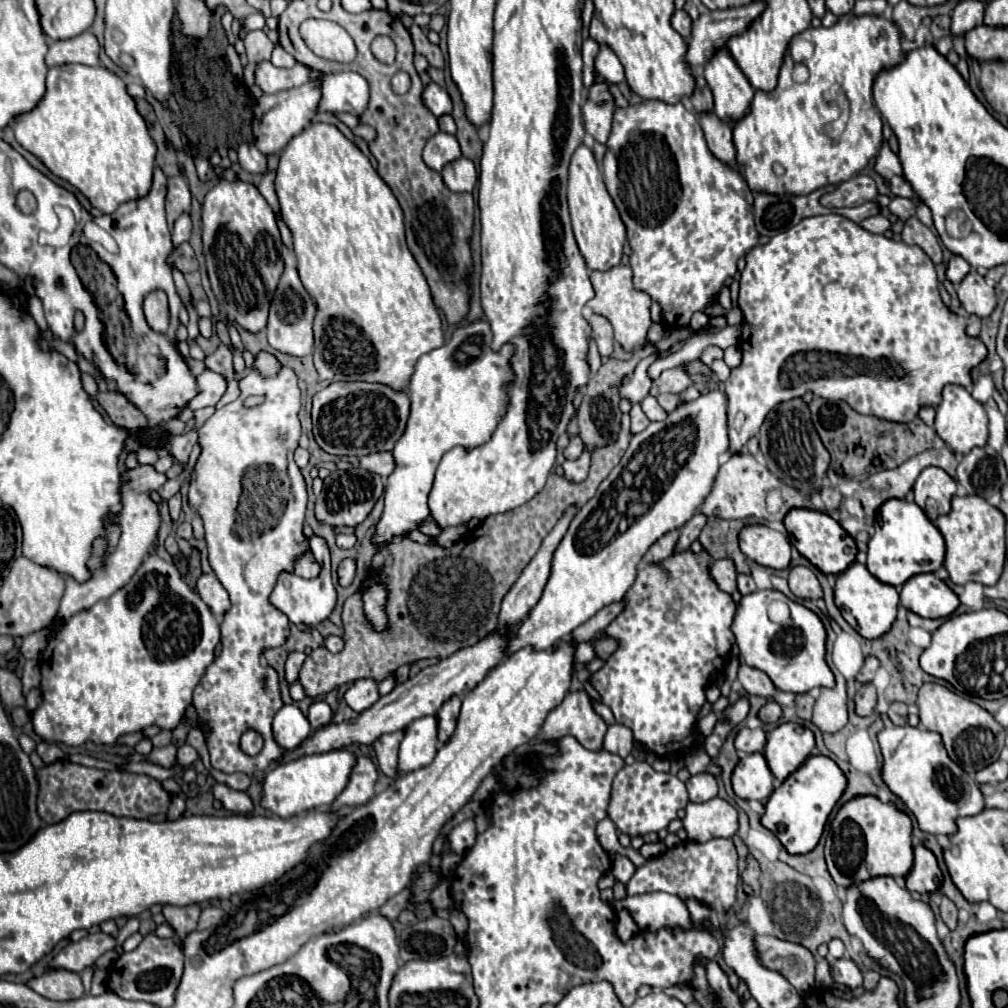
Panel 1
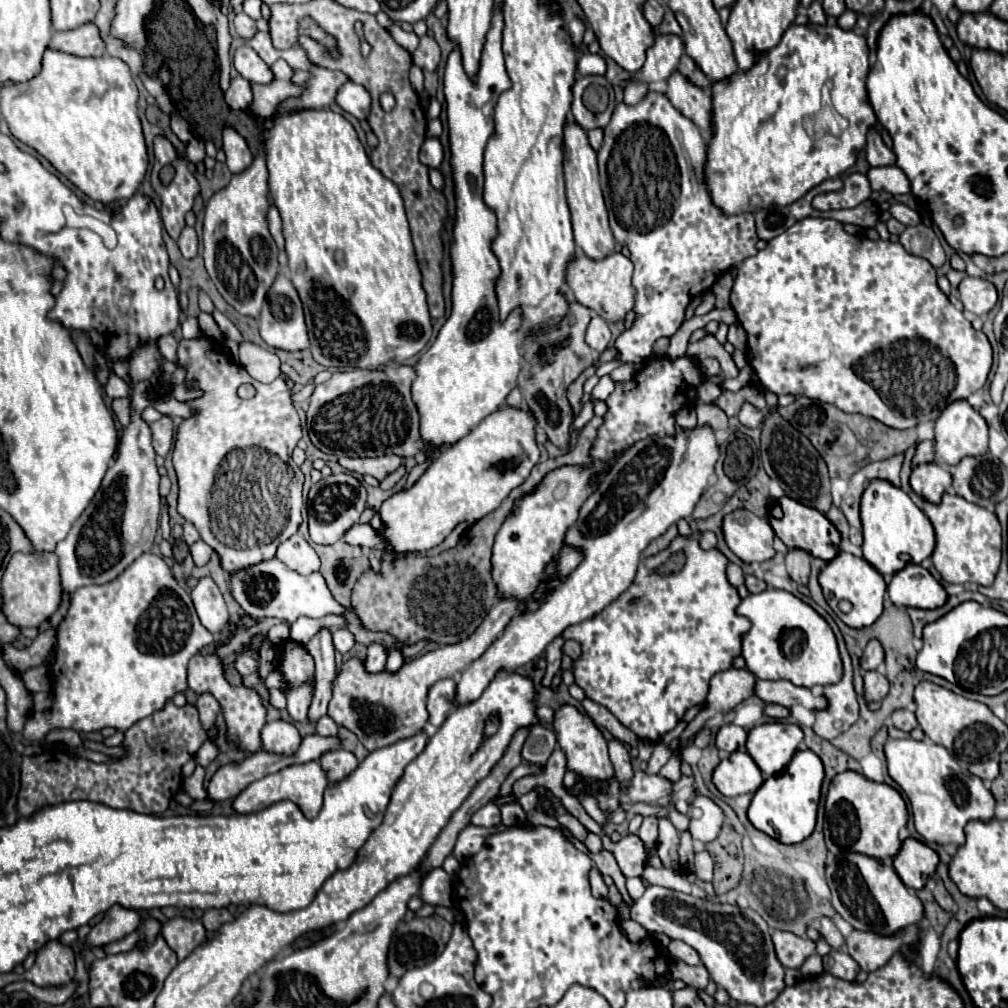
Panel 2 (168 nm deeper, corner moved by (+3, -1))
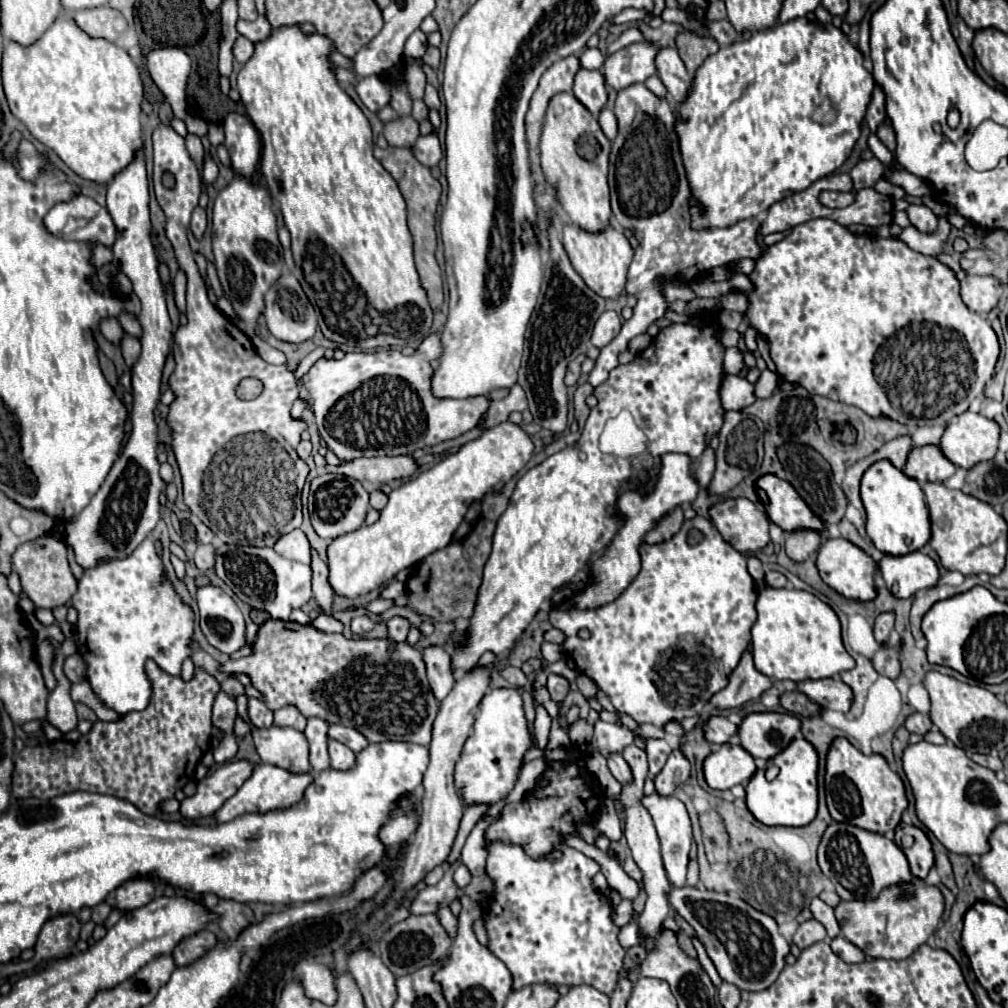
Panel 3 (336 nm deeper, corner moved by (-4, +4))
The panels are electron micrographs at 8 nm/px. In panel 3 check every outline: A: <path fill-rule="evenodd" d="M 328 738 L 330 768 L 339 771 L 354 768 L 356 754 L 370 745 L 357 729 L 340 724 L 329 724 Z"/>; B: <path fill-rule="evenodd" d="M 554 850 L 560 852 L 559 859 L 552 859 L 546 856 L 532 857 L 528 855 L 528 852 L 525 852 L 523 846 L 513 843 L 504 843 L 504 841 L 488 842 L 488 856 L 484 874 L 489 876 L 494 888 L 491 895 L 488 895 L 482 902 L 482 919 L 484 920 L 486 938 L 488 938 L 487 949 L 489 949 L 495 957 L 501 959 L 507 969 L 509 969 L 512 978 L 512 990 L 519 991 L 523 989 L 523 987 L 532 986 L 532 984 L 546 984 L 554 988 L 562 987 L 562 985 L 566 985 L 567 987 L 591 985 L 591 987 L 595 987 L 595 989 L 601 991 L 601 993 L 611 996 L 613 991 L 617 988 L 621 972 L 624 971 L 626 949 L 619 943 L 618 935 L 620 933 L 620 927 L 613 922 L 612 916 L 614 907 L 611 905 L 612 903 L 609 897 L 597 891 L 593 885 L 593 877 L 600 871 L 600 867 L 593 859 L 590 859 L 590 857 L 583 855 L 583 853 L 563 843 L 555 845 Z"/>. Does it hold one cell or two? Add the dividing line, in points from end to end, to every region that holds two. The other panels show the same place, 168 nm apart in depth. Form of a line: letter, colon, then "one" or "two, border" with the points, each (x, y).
A: two, border (329, 739), (339, 740), (356, 753)
B: one

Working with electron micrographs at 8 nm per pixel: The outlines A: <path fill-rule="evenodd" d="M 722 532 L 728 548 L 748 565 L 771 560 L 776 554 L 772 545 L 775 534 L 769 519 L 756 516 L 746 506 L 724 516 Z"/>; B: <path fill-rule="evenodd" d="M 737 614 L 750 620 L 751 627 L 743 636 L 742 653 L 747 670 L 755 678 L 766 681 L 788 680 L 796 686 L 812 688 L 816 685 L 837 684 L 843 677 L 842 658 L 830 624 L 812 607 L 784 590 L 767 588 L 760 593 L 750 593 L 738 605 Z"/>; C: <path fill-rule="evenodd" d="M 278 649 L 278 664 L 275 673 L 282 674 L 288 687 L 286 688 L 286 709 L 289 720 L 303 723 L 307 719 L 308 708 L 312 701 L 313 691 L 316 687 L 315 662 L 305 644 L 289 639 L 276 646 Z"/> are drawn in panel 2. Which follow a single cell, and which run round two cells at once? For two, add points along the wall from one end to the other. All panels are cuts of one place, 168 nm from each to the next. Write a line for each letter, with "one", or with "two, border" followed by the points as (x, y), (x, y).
A: one
B: one
C: two, border (312, 691), (307, 684), (304, 684), (285, 693)

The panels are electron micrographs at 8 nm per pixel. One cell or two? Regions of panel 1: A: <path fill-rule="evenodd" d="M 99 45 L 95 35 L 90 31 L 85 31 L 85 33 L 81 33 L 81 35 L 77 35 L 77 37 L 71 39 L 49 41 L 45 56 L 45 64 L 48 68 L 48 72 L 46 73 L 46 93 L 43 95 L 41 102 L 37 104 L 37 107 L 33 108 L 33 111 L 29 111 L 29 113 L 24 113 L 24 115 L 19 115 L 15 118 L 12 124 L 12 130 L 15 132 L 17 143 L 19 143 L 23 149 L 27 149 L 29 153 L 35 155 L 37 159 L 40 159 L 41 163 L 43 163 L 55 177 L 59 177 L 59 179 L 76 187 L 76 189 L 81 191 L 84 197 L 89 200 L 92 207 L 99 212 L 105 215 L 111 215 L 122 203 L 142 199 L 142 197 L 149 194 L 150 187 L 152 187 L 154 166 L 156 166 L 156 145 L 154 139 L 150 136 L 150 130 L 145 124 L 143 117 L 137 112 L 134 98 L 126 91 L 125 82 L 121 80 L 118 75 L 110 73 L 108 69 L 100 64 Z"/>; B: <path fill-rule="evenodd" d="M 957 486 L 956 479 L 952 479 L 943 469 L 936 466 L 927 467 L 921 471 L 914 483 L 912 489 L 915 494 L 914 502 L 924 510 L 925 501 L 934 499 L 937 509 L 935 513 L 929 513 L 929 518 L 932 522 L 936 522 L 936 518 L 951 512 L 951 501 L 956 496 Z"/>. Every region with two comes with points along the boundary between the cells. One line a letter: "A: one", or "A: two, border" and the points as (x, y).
A: two, border (100, 65), (89, 66), (87, 64), (68, 63), (48, 68)
B: one

